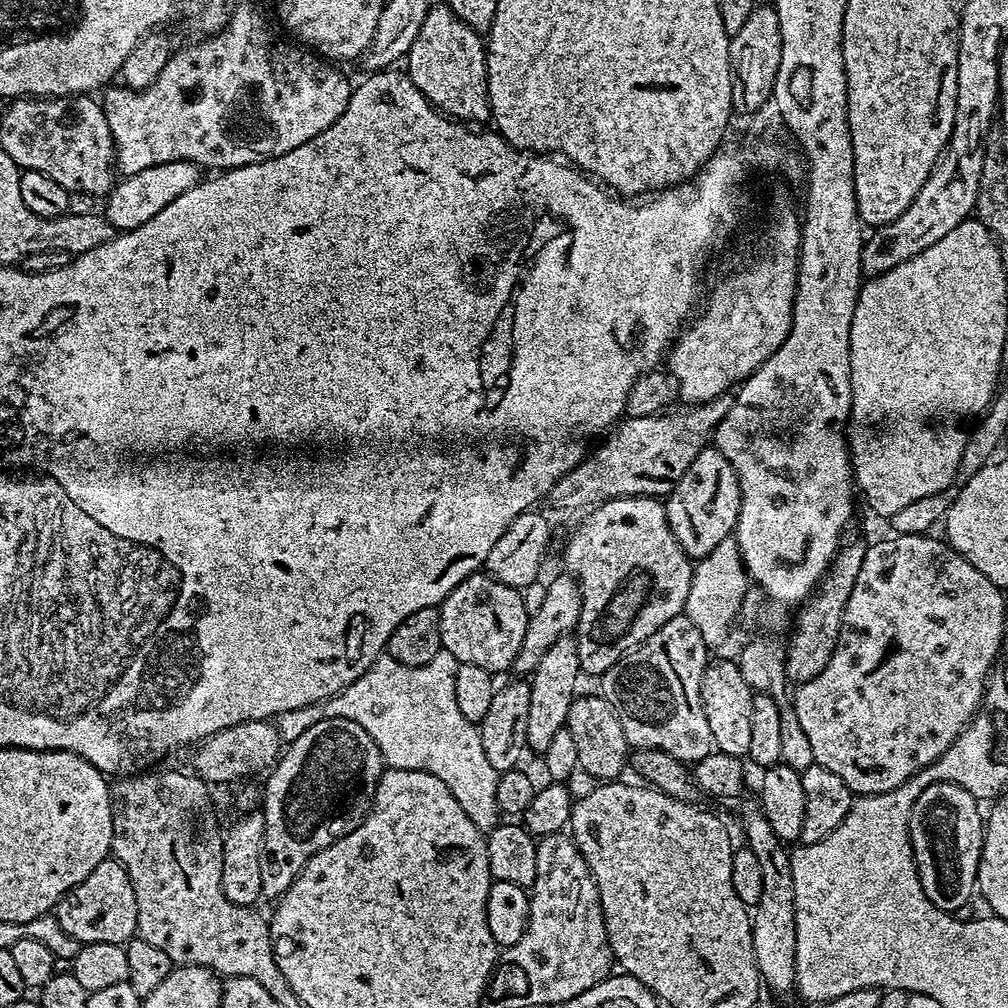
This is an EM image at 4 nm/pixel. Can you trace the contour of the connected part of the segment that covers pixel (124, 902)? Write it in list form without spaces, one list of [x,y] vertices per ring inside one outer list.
[[[114,858],[98,862],[78,887],[58,901],[54,915],[58,926],[82,946],[94,942],[127,945],[137,935],[138,926],[138,898],[134,898],[130,874]]]

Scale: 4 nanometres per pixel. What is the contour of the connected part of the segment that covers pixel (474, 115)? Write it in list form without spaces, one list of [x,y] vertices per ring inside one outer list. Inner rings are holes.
[[[440,2],[430,10],[430,14],[426,14],[422,30],[418,30],[414,46],[410,46],[406,57],[406,71],[414,86],[418,86],[418,90],[437,112],[443,112],[461,122],[487,121],[490,116],[487,57],[481,33],[466,26],[448,9],[447,3]]]

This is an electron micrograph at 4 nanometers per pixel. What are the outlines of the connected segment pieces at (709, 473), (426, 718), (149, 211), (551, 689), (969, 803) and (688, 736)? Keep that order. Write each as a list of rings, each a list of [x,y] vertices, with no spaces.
[[[714,446],[706,447],[669,492],[663,506],[672,533],[684,552],[691,559],[703,559],[735,531],[741,510],[737,472],[721,451]]]
[[[441,650],[426,666],[402,666],[386,654],[379,658],[350,686],[321,704],[286,710],[274,723],[284,742],[302,738],[314,722],[326,718],[350,718],[358,722],[378,746],[388,768],[422,770],[446,782],[446,790],[458,798],[458,806],[466,810],[466,818],[482,833],[489,833],[502,820],[498,804],[498,782],[501,773],[490,766],[486,750],[482,750],[480,729],[462,718],[458,698],[454,698],[454,654]]]
[[[185,160],[170,162],[162,166],[150,166],[146,170],[138,170],[138,174],[130,174],[117,179],[113,183],[112,191],[106,197],[108,209],[106,215],[116,229],[120,232],[129,232],[154,218],[154,214],[160,213],[174,198],[186,194],[199,184],[202,179],[202,169],[196,164],[190,164]]]
[[[571,635],[558,638],[554,646],[542,654],[542,662],[530,673],[530,715],[526,717],[526,738],[527,747],[542,754],[546,746],[554,739],[554,734],[558,734],[560,728],[568,723],[568,711],[572,701],[578,695],[576,683],[582,680],[580,663],[578,662],[578,646]]]
[[[941,782],[926,786],[922,794],[914,802],[912,817],[908,823],[908,835],[912,837],[912,855],[916,858],[918,878],[922,882],[922,890],[926,890],[926,898],[938,906],[943,912],[953,912],[958,906],[965,905],[973,899],[978,888],[976,875],[980,869],[980,851],[984,845],[985,817],[981,805],[960,784]]]
[[[681,614],[604,672],[603,698],[618,714],[633,749],[664,751],[689,766],[714,751],[710,722],[706,722],[702,706],[702,674],[710,662],[708,652],[710,646],[702,642],[698,626]]]

